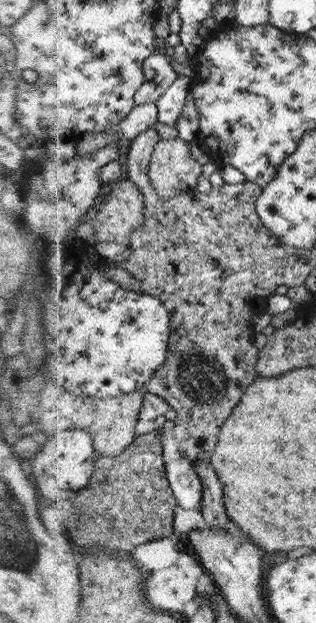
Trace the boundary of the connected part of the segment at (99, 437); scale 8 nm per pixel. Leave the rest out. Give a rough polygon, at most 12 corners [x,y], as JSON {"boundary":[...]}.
{"boundary":[[145,391],[95,399],[72,394],[59,411],[118,457],[139,436]]}

